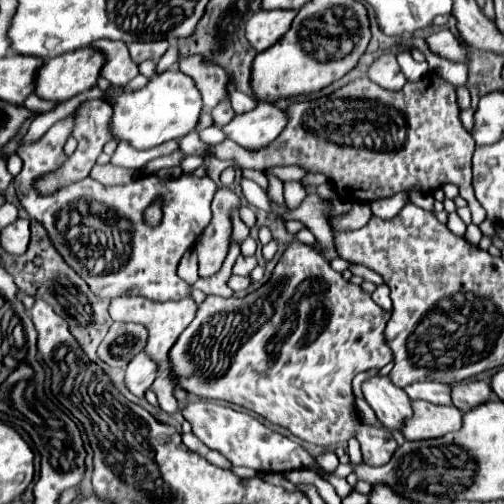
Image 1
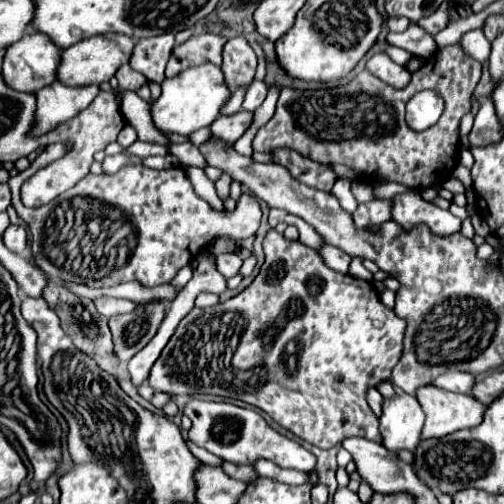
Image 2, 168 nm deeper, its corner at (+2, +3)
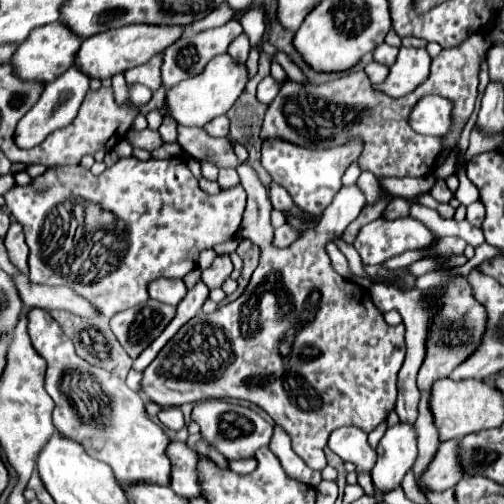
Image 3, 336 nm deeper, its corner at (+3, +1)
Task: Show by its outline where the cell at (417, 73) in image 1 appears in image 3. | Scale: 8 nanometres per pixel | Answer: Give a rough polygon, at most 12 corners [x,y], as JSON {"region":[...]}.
{"region":[[382,43],[372,51],[374,61],[388,67],[396,61],[398,47]]}

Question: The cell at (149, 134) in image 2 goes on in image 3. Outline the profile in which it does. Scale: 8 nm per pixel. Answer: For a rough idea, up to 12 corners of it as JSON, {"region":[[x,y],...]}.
{"region":[[124,75],[112,77],[112,89],[118,103],[126,101]]}

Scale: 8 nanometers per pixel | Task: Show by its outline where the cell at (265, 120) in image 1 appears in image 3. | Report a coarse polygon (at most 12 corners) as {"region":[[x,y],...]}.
{"region":[[220,115],[204,131],[212,137],[228,135],[228,117]]}

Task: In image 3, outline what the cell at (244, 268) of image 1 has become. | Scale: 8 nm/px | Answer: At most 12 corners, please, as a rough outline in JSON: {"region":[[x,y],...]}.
{"region":[[218,255],[202,271],[208,289],[222,287],[234,271],[230,255]]}

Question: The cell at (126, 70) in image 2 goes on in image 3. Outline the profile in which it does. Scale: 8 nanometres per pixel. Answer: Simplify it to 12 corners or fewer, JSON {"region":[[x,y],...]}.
{"region":[[134,85],[130,91],[134,105],[146,105],[152,91],[144,85]]}

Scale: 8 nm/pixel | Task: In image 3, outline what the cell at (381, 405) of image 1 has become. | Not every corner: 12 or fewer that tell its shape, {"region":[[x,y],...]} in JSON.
{"region":[[414,425],[386,431],[372,469],[376,495],[402,485],[416,461]]}

